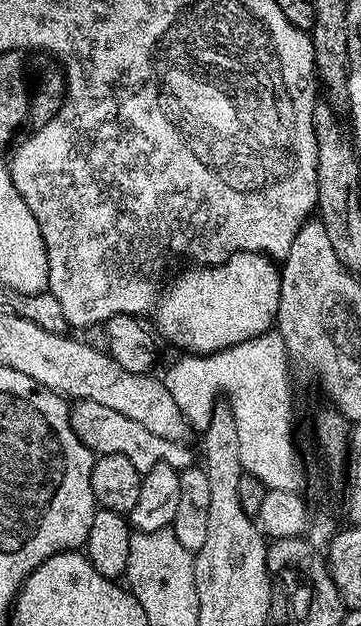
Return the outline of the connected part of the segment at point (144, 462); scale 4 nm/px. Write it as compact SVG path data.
M75 401L70 410L73 431L81 439L81 443L85 443L85 447L89 447L96 455L125 455L125 459L129 459L129 463L133 463L133 467L137 467L141 474L158 465L168 465L180 471L192 468L191 453L186 444L161 439L161 435L153 435L153 431L141 427L141 423L104 407L102 403Z

